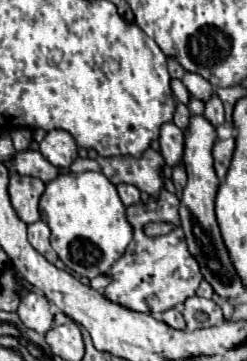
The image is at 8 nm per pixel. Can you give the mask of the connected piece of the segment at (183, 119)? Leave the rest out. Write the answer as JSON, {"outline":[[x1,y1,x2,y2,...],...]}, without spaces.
{"outline":[[178,102,173,118,174,123,181,129,185,129,188,126,189,119,190,111,188,107]]}

